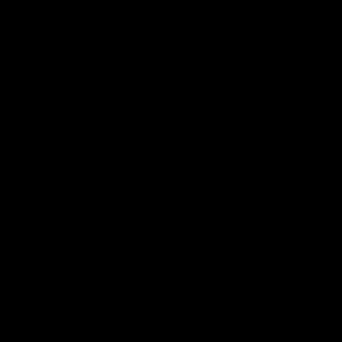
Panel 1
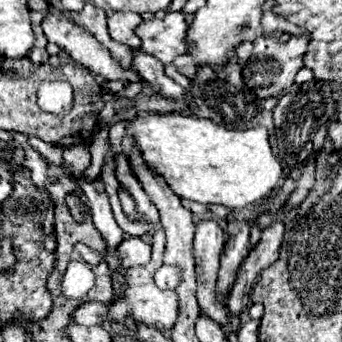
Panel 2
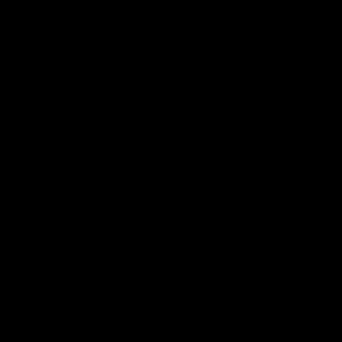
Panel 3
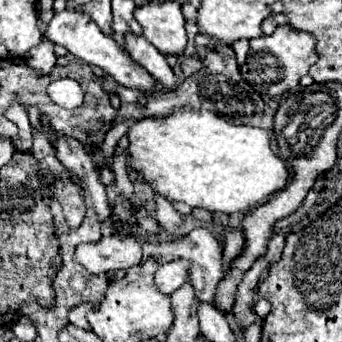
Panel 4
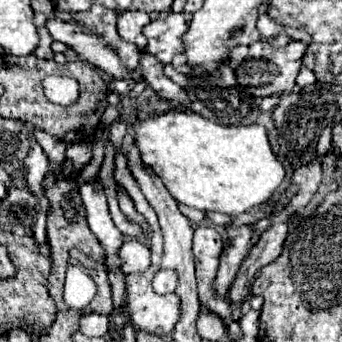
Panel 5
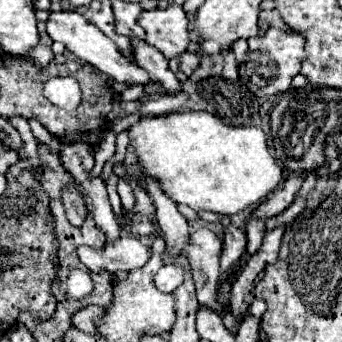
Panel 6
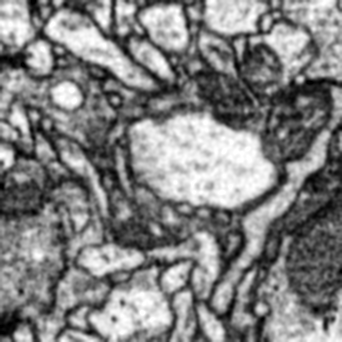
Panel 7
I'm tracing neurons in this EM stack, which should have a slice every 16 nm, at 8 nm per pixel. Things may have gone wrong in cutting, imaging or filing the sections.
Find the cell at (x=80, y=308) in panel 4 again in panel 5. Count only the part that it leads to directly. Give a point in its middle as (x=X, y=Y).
(x=95, y=324)

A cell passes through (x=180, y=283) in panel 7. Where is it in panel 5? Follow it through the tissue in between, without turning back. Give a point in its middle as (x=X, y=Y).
(x=166, y=281)

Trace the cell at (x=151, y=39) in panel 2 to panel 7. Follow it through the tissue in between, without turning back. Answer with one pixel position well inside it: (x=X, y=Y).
(x=167, y=25)

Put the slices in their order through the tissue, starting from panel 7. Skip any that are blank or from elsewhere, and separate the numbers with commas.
7, 4, 6, 2, 5

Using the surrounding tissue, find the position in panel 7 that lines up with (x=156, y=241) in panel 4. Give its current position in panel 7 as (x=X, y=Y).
(x=159, y=244)

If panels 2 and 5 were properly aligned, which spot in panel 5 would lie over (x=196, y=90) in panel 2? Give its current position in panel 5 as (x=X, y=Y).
(x=190, y=87)

